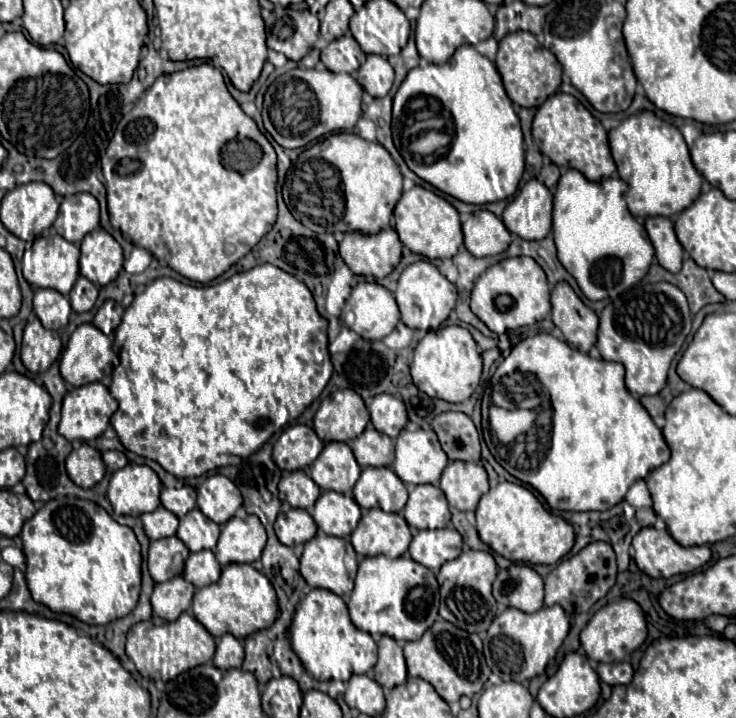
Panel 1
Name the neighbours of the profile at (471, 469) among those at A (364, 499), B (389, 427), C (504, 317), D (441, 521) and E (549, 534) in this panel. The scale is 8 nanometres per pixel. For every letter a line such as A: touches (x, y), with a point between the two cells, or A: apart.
A: apart
B: apart
C: apart
D: touches (445, 496)
E: touches (479, 500)

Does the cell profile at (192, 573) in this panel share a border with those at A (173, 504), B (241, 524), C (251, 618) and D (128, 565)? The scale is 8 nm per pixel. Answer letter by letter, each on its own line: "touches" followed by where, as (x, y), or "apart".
A: apart
B: touches (217, 560)
C: touches (212, 582)
D: apart

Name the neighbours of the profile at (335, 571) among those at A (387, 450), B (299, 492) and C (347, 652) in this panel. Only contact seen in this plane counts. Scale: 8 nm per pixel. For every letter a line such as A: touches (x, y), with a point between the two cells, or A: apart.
A: apart
B: apart
C: touches (330, 590)

